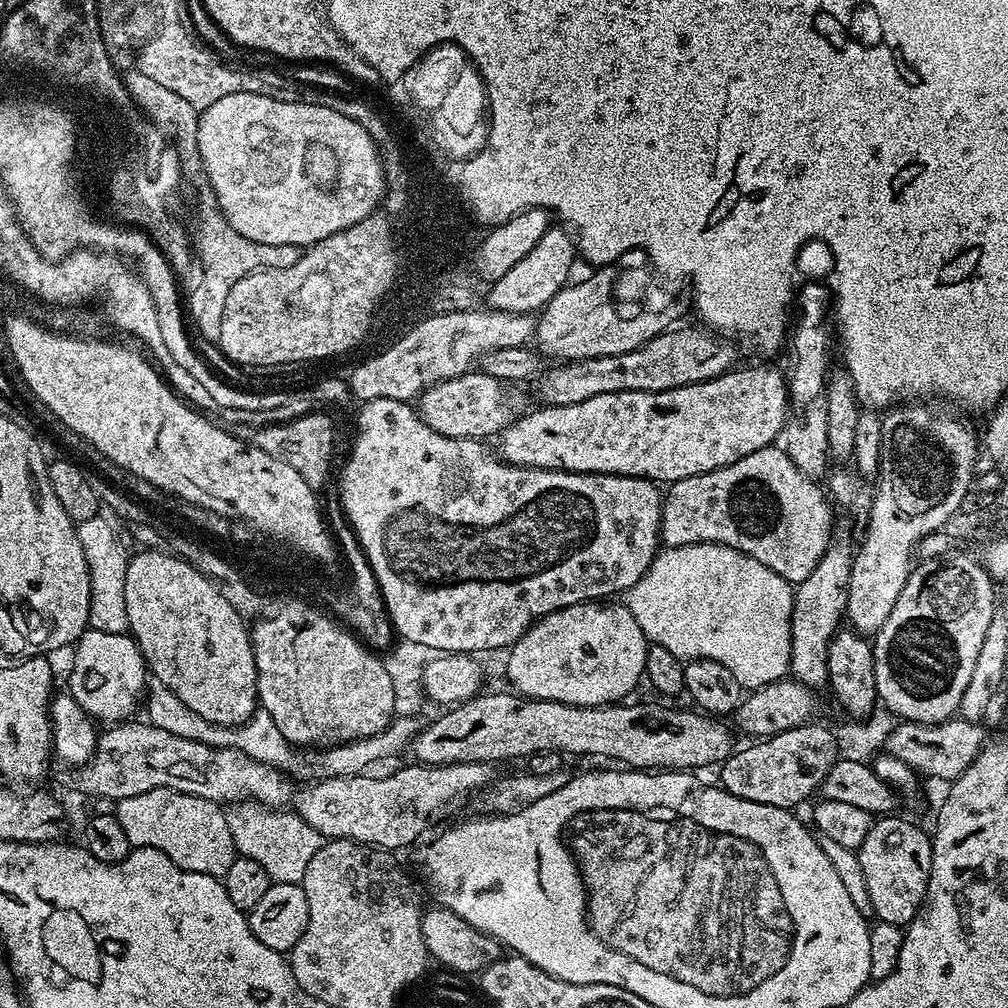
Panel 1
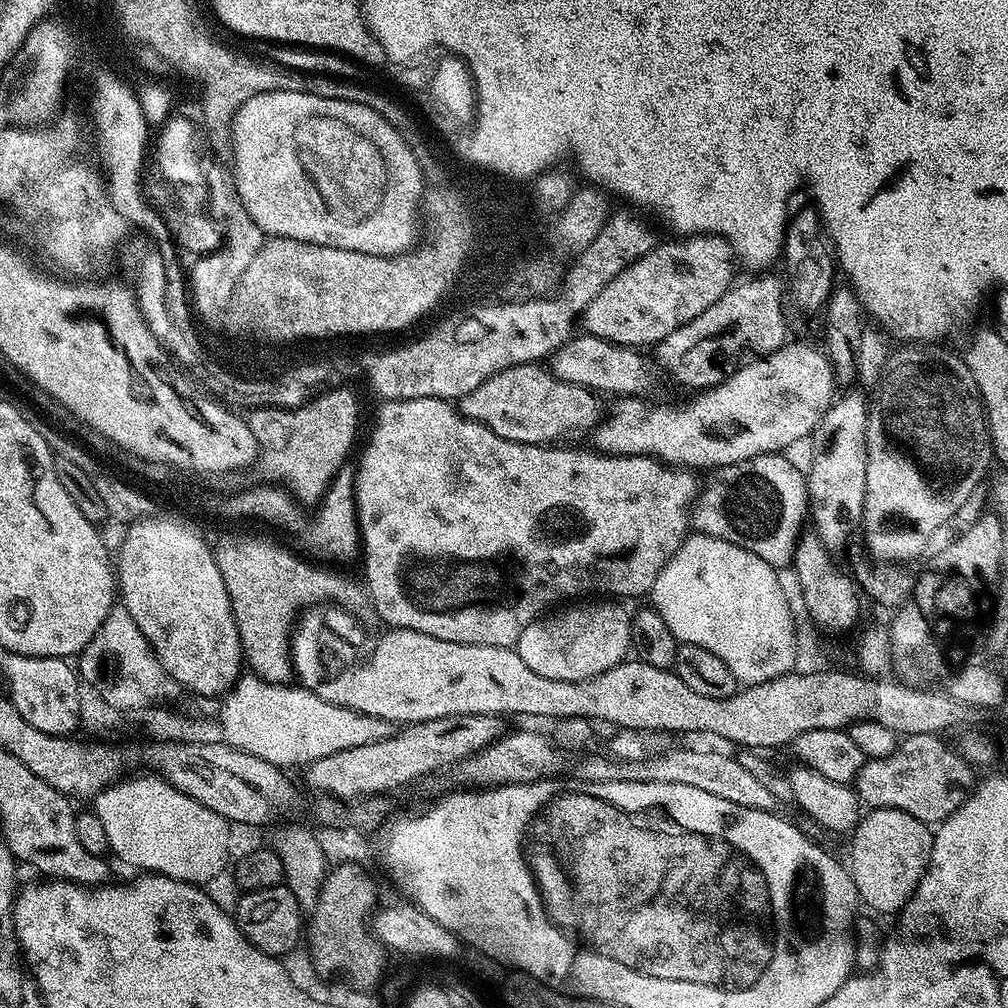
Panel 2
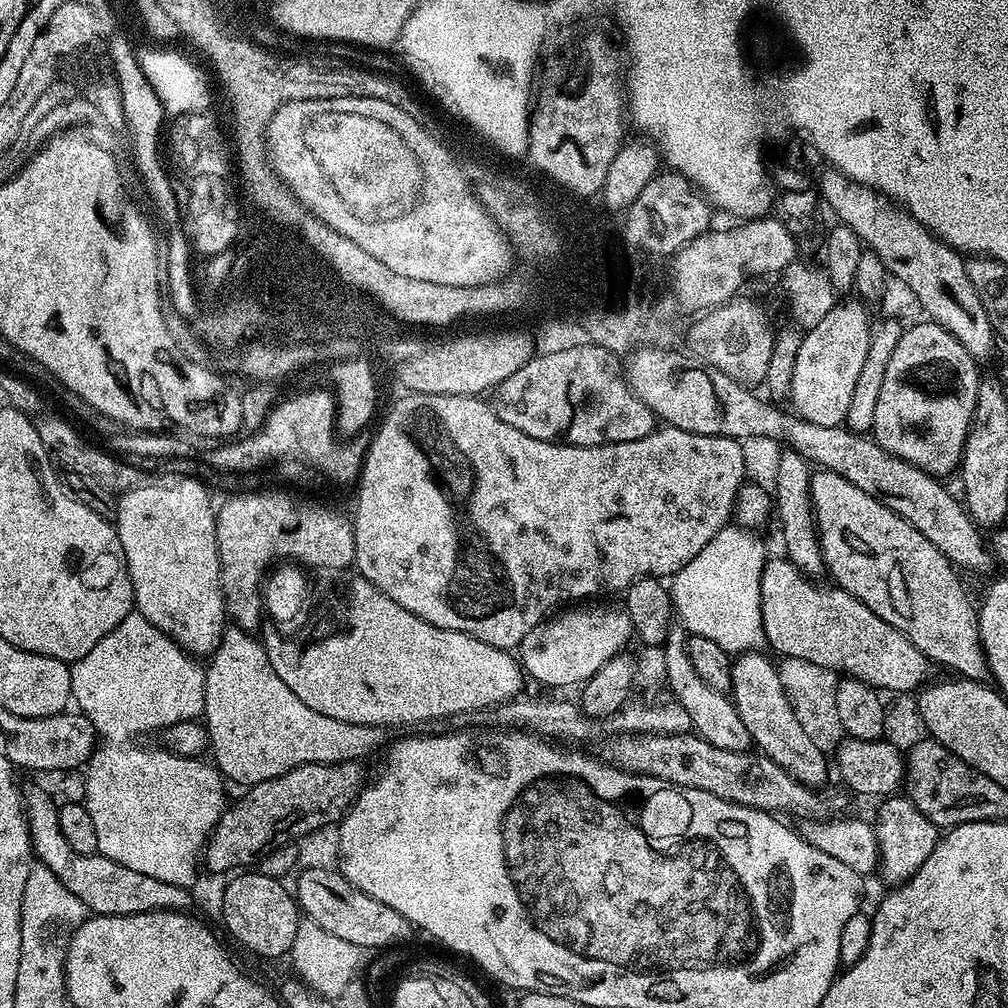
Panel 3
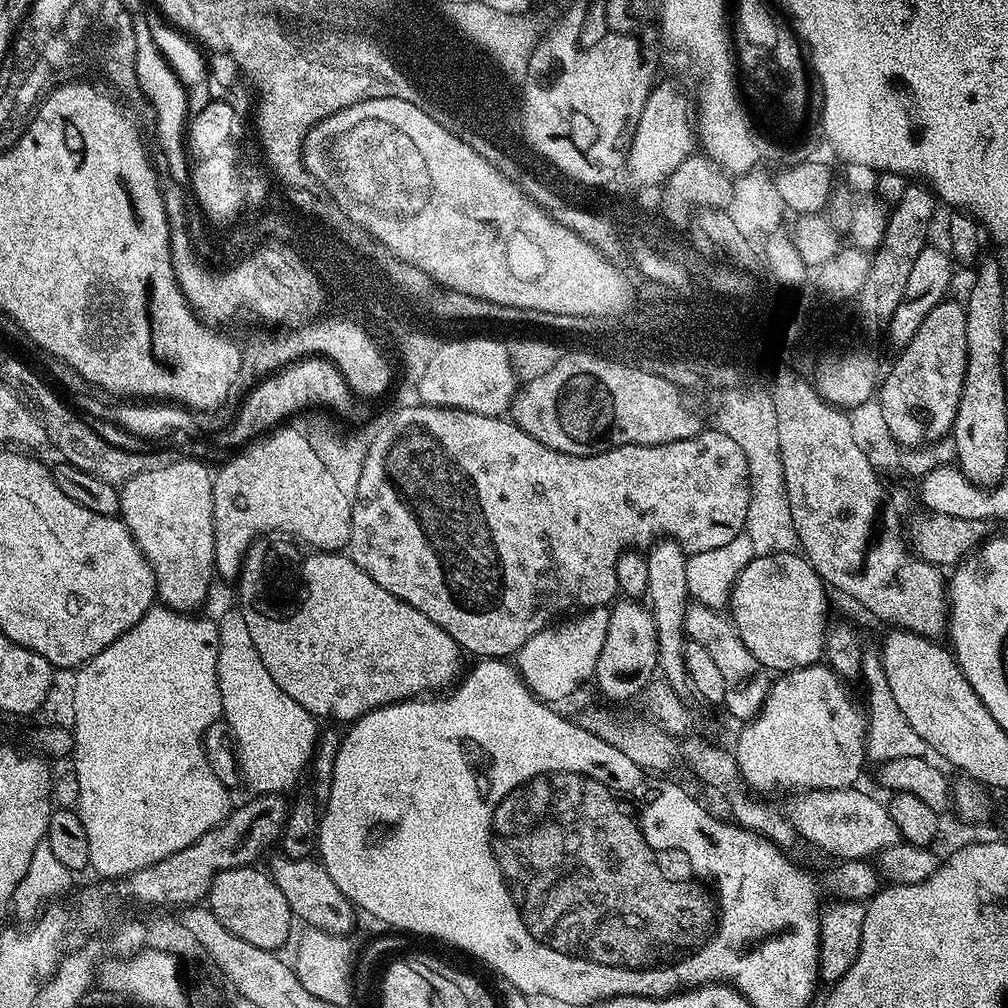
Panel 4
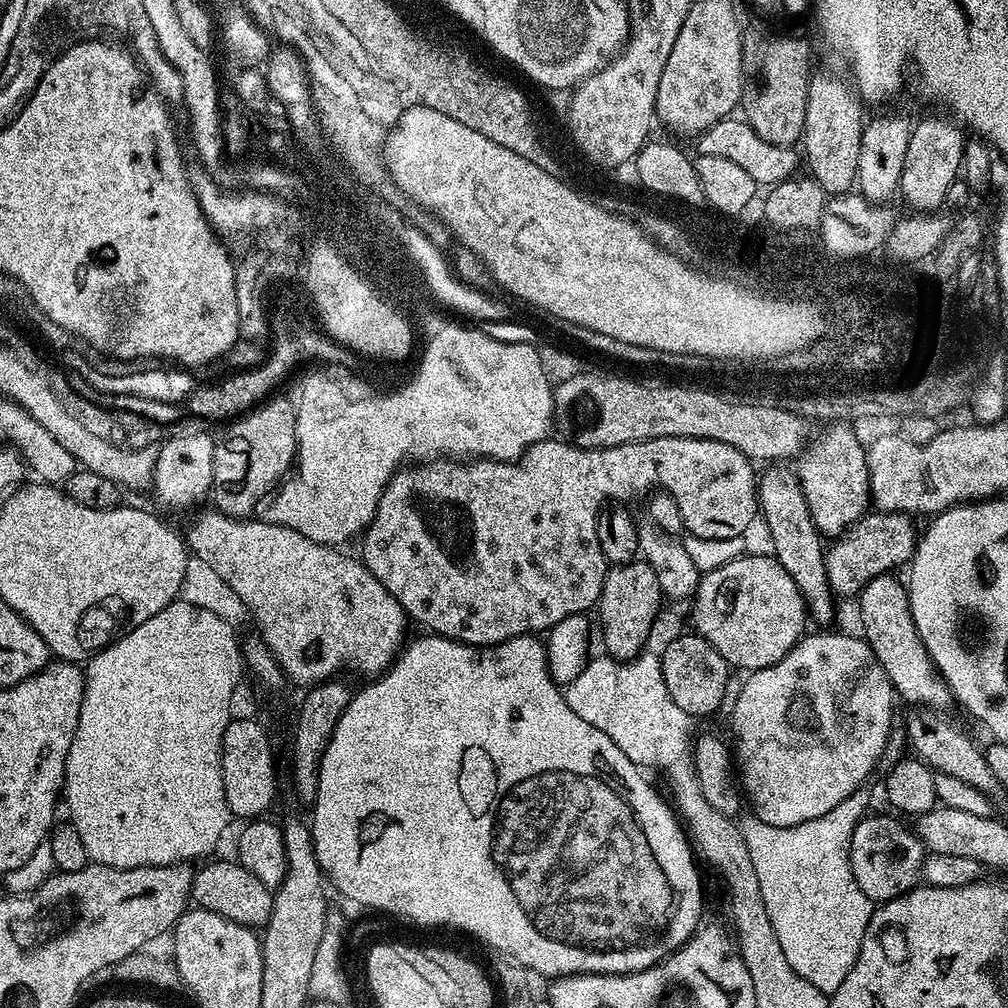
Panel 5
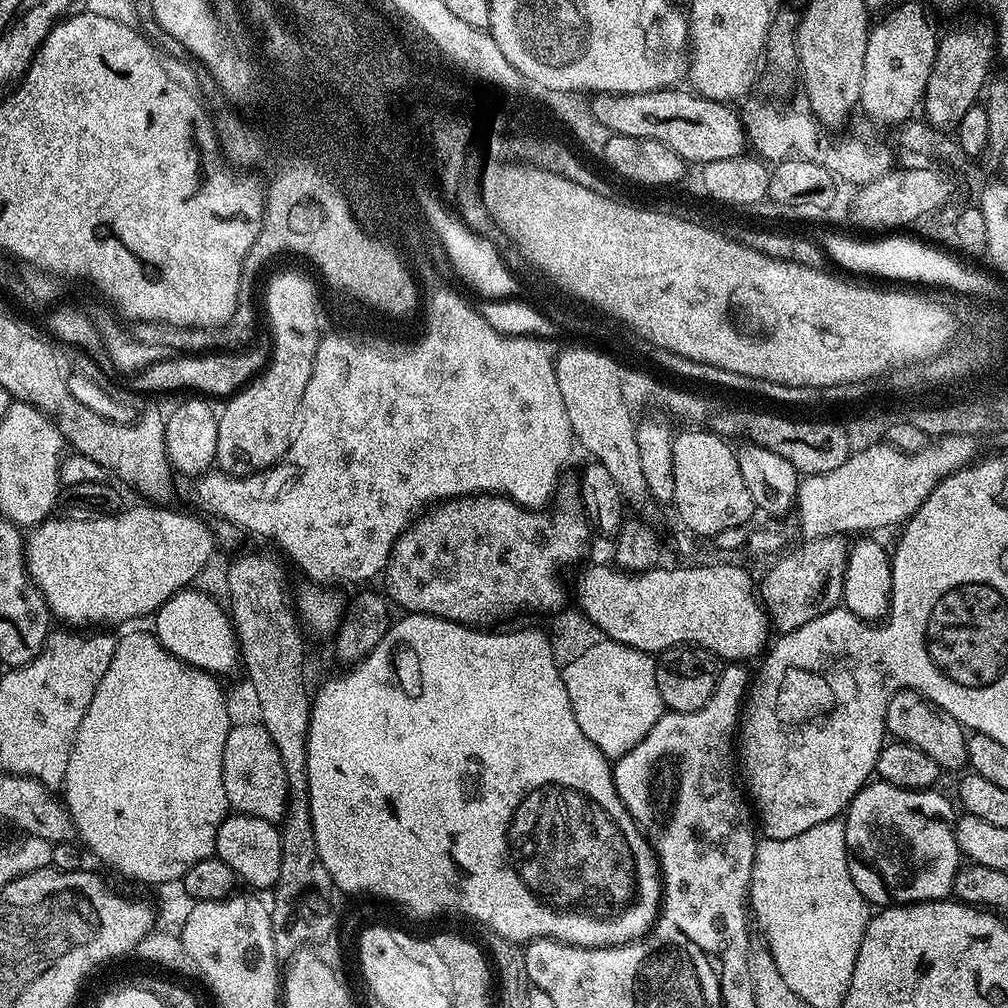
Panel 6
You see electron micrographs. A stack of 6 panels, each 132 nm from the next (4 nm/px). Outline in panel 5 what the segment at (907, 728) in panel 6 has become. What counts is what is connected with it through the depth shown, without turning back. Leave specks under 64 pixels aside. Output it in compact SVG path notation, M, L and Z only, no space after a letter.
M913 707L908 716L908 740L917 757L923 760L933 773L951 774L961 782L970 782L987 796L996 798L1001 795L998 778L990 771L990 762L986 762L981 745L976 745L958 725L944 717L943 711L935 708Z

